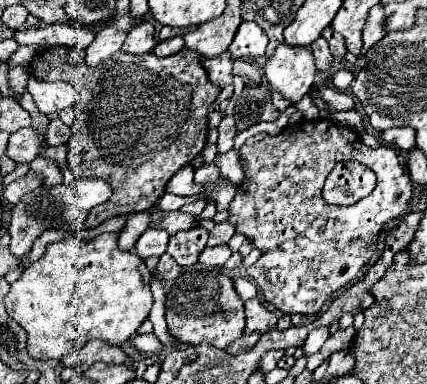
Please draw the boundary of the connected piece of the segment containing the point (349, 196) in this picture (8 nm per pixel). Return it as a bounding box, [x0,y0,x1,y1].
[323,163,375,205]

